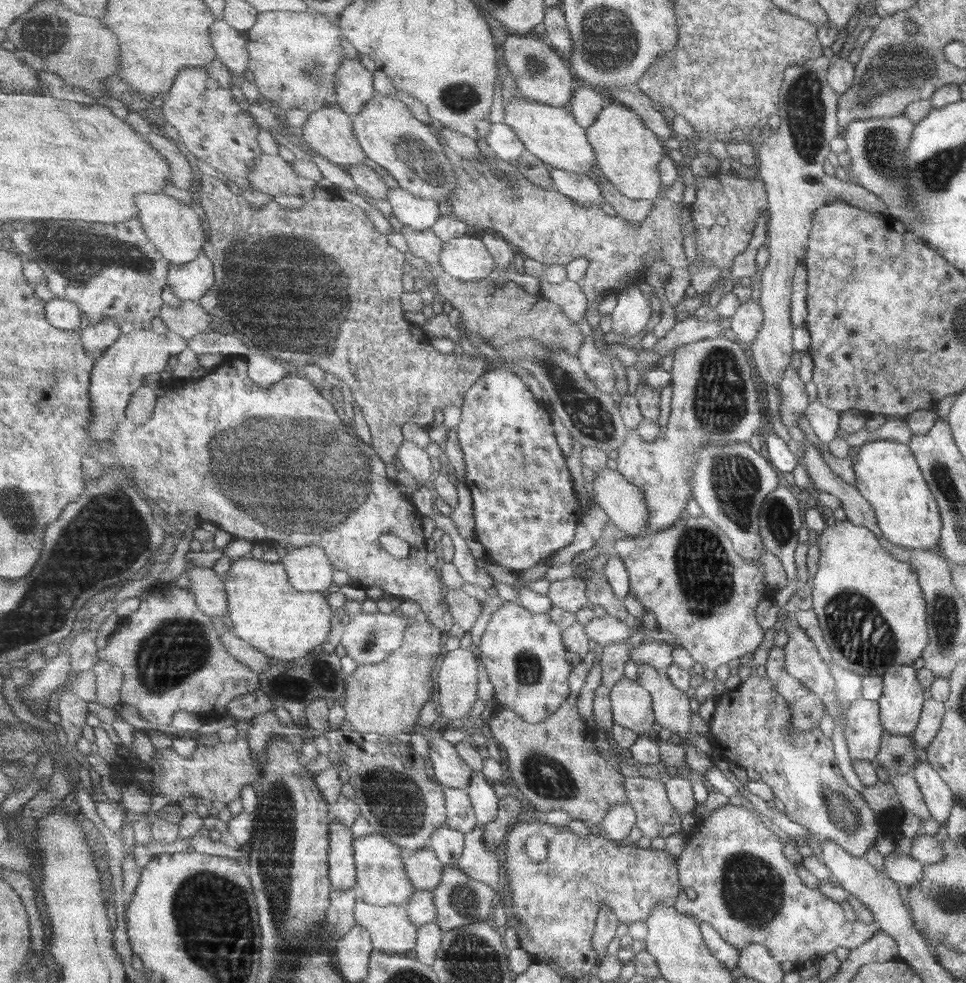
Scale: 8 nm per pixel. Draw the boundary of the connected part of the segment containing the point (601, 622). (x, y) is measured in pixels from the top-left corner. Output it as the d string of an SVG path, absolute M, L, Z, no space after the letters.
M608 614L605 618L595 618L585 626L587 636L591 638L597 649L608 644L626 642L631 638L631 630L625 621Z

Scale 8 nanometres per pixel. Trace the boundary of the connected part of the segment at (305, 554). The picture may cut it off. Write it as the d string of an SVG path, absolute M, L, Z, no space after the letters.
M321 546L289 550L280 563L288 571L292 585L301 592L327 592L335 584L335 568Z

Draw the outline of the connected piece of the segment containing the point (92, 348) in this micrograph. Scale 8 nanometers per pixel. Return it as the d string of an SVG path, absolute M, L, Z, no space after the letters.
M106 316L97 324L89 324L88 327L81 330L84 347L88 351L88 355L96 361L105 354L110 346L117 342L122 333L120 325L110 316Z

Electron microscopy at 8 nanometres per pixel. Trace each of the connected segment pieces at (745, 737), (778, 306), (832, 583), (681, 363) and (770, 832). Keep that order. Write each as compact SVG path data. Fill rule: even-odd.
M751 673L741 681L737 688L717 697L714 712L708 723L709 744L712 749L719 750L721 758L727 763L759 773L762 782L769 786L773 796L783 803L784 815L822 840L829 840L847 851L851 856L865 858L864 854L876 839L879 828L875 823L875 815L867 806L863 797L848 786L837 767L831 739L825 737L816 726L811 730L802 730L799 736L788 736L783 732L791 718L787 703L777 694L767 677L758 677Z
M823 55L809 58L803 65L787 67L783 72L783 79L778 90L779 127L774 134L770 134L759 145L755 155L756 170L758 178L765 187L767 199L767 221L765 246L768 254L768 261L761 272L760 304L763 322L760 332L747 346L747 351L751 353L753 364L757 367L757 376L760 383L776 386L788 366L792 354L792 324L790 321L789 307L791 294L791 278L795 273L795 265L802 259L806 251L806 242L811 230L813 211L818 206L823 206L830 200L842 200L851 206L861 210L873 211L874 213L887 214L885 205L881 199L873 193L861 188L858 184L843 182L842 180L829 178L822 169L823 161L830 152L829 141L838 136L838 126L836 121L836 102L838 94L835 94L827 85L826 67L831 60Z
M835 521L832 526L826 527L818 536L813 538L815 542L819 557L817 571L813 575L811 582L810 597L812 602L812 609L817 620L819 620L819 626L821 626L821 634L823 634L823 640L827 644L832 661L838 664L845 670L850 670L855 674L862 676L878 676L882 677L883 673L893 665L912 665L916 658L920 657L921 651L927 644L927 626L925 625L925 611L924 611L924 598L920 586L917 582L916 572L913 568L905 562L897 561L891 557L880 545L877 543L877 538L873 537L873 534L864 528L863 526L854 526L848 521L839 522Z
M723 336L709 337L706 339L696 340L695 342L681 345L676 348L674 352L674 362L672 367L672 373L674 380L673 385L673 395L671 401L671 411L667 422L667 432L663 437L659 437L653 442L644 441L636 429L629 429L628 437L626 438L625 444L619 448L617 451L618 457L616 458L617 468L624 474L629 482L635 484L635 486L641 488L645 496L645 500L648 502L649 506L649 525L647 525L647 532L659 532L659 530L667 530L671 526L676 525L678 521L681 520L681 512L687 508L687 502L693 499L693 487L691 487L691 480L693 480L692 470L696 467L697 462L697 451L701 447L728 444L729 441L737 442L747 442L751 436L755 435L759 424L761 424L761 418L766 416L765 414L759 414L759 406L757 406L757 396L755 396L755 386L751 382L751 366L743 354L743 350L739 348L739 344L727 344L723 340Z
M728 802L726 805L714 809L709 817L698 821L696 827L692 830L690 834L687 835L687 845L681 856L678 858L678 867L680 870L680 881L682 882L682 888L687 887L696 890L697 898L690 899L688 894L683 890L678 897L676 902L676 909L687 916L695 917L699 922L704 922L713 927L720 937L728 942L731 946L736 947L738 951L744 948L745 945L752 943L757 943L763 945L767 952L771 955L777 963L787 961L793 964L800 962L805 962L807 958L809 960L814 960L817 962L825 954L829 954L837 948L838 946L847 948L847 950L853 950L858 946L861 946L866 940L872 937L880 930L879 925L874 920L870 923L862 923L861 921L846 922L843 917L843 911L839 903L831 901L829 898L825 897L818 889L807 888L805 884L797 877L795 873L794 856L788 851L786 846L779 842L777 835L775 835L775 829L771 827L764 819L753 815L750 811L750 807L745 805L733 805Z

